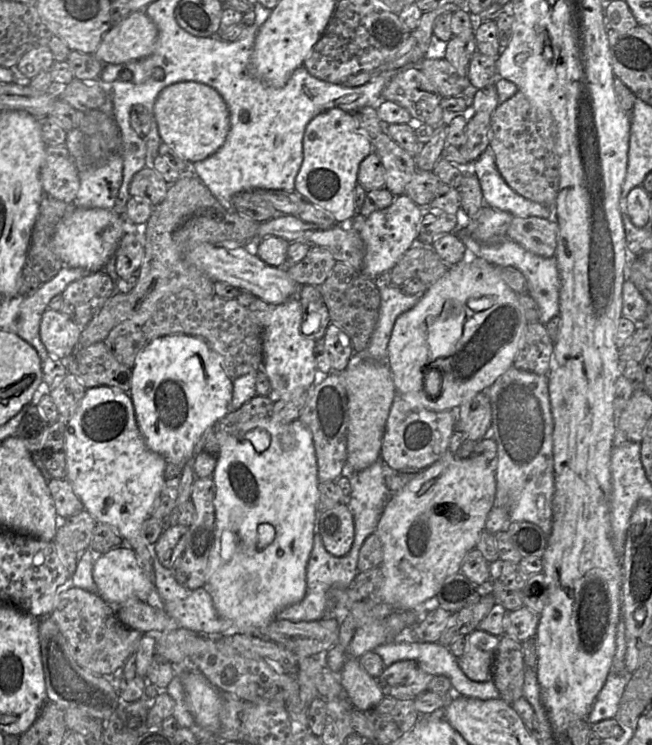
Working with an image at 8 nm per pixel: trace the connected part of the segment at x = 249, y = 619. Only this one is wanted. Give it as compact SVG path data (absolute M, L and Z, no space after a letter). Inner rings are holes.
M271 416L252 419L244 423L236 434L226 437L221 442L212 479L216 487L214 497L215 541L210 553L208 573L203 588L206 588L209 591L218 614L233 624L233 631L231 632L253 634L276 619L277 614L284 608L301 602L306 594L306 567L313 548L314 534L316 533L318 502L320 498L318 464L313 435L300 419L288 424L279 423L273 420ZM257 427L265 429L271 436L270 445L263 452L258 452L244 436L247 431Z

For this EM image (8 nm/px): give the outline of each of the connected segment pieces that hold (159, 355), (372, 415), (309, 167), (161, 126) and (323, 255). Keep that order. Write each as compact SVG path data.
M173 334L159 337L150 342L147 342L144 348L136 356L135 364L131 369L131 373L131 388L129 395L134 406L137 424L144 437L146 445L150 450L164 457L167 463L184 466L185 463L191 459L194 448L205 431L212 424L222 419L230 412L230 403L233 395L233 380L229 378L225 373L220 357L209 347L209 345L204 340L200 338L185 334Z
M362 360L357 364L352 364L348 366L348 368L344 371L334 371L334 372L342 372L345 380L346 380L346 388L348 393L349 400L349 425L348 425L348 433L347 433L347 461L346 461L346 472L358 472L364 470L375 463L377 460L381 458L381 448L383 443L383 436L386 429L386 423L389 416L390 408L393 403L394 397L397 394L393 375L391 369L387 363L376 362L372 360Z
M331 108L316 115L306 126L303 136L303 161L295 178L295 191L311 204L329 212L339 225L349 223L356 214L355 188L364 158L374 151L372 141L352 113Z
M194 81L165 87L155 101L154 116L162 142L190 164L215 154L230 130L230 113L222 96L211 86Z
M314 247L304 259L285 269L299 285L310 284L320 287L331 274L336 262L329 249Z

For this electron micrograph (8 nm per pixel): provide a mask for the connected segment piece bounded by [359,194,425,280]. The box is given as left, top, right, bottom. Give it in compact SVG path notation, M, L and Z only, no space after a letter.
M407 195L395 196L393 203L384 209L371 213L359 231L365 245L365 255L361 272L368 278L375 278L390 271L404 253L417 243L419 224L425 209L416 205Z

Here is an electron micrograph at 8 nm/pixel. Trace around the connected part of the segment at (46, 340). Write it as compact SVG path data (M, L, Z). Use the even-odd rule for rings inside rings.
M45 310L40 323L40 337L49 355L64 359L79 346L82 329L60 311Z

